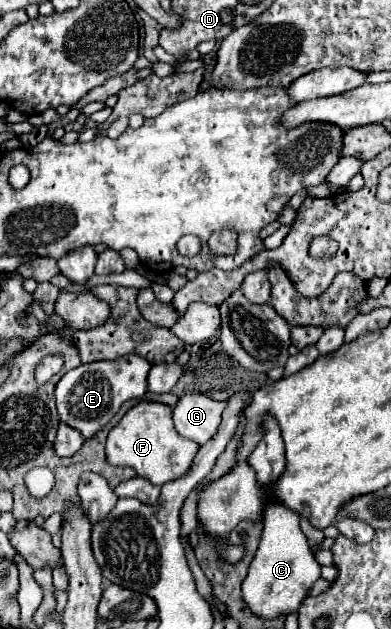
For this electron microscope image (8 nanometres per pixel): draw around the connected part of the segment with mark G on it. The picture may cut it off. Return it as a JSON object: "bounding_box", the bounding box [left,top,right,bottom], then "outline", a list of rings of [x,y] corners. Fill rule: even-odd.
{"bounding_box":[174,394,226,444],"outline":[[[186,394],[174,408],[174,426],[182,436],[198,444],[206,444],[214,432],[218,432],[224,410],[226,402],[218,402],[202,394]]]}

